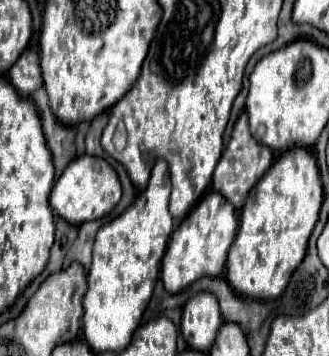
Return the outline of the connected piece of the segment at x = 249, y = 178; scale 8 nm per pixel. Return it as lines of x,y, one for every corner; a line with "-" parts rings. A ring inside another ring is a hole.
241,113
241,117
235,123
231,141
227,145
227,149
223,151
215,173
213,173
213,189
221,191
221,195
225,195
225,199
229,199
229,203
233,203
235,209
241,209
245,203
245,197
249,193
249,189
257,183
257,179
271,167
273,163
273,151
269,151
269,147
261,147
261,143
257,143
249,131
249,119
247,113

